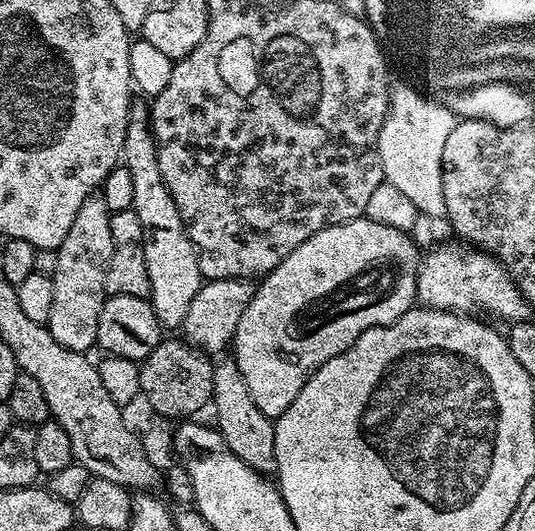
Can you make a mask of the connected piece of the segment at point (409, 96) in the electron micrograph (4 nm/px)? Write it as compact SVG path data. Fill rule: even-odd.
M409 84L393 85L388 96L388 115L382 124L382 132L378 136L376 153L378 155L378 170L383 181L394 184L414 204L419 213L426 216L442 217L446 215L446 198L442 196L442 148L446 148L446 139L455 128L457 115L452 115L448 106L435 102L432 98L420 94L417 87Z

